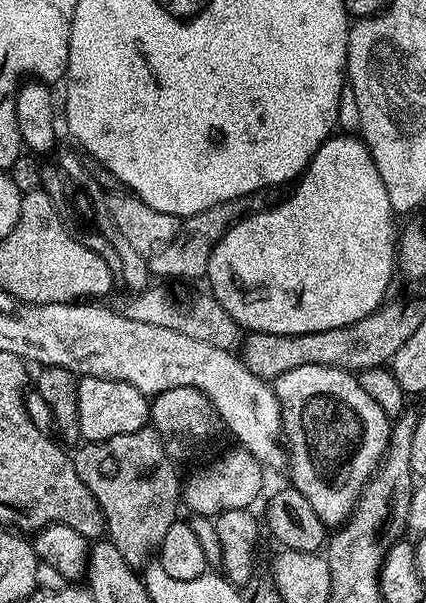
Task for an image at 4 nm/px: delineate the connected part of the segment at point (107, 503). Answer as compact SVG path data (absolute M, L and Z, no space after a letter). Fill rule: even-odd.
M153 426L81 446L72 452L76 474L80 474L80 482L88 486L92 498L96 498L108 539L123 555L124 562L145 565L155 555L164 534L168 534L168 526L179 519L180 480L174 473L175 461L170 459Z

